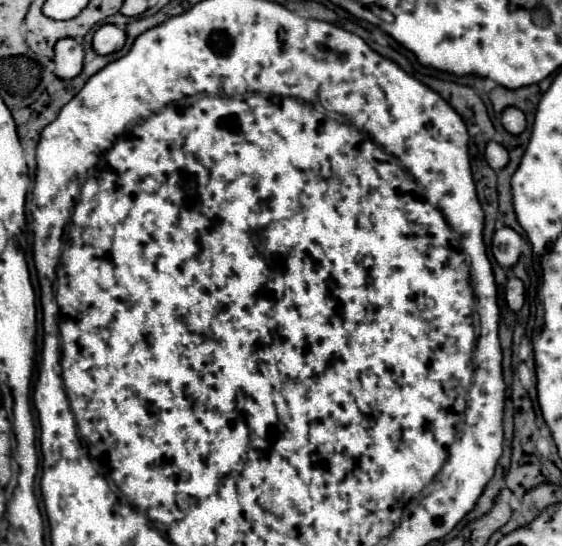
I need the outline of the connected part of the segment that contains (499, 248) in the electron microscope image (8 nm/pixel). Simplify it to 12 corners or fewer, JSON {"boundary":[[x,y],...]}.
{"boundary":[[511,227],[493,233],[493,257],[505,269],[521,255],[521,235]]}

